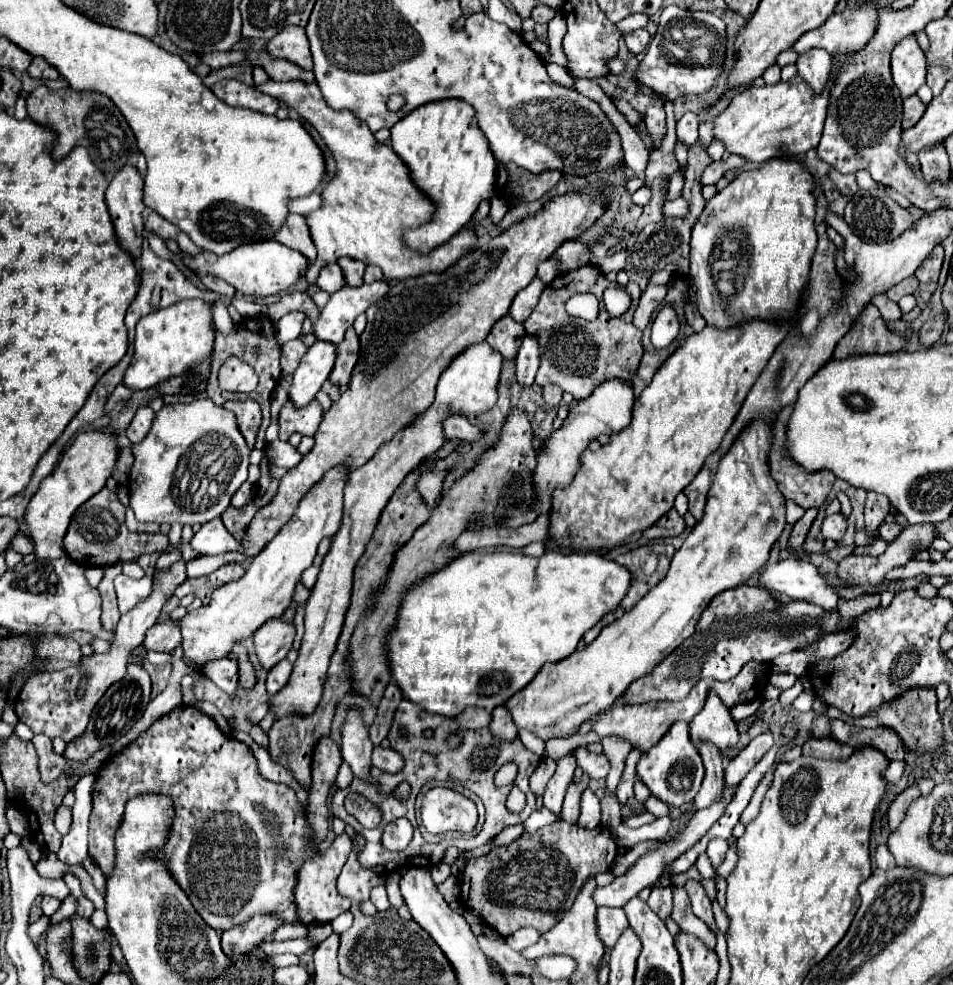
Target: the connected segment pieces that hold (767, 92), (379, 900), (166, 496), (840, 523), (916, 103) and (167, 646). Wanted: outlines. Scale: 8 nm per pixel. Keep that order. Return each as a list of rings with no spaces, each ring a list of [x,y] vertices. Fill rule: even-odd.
[[[847,51],[833,57],[833,67],[829,81],[821,93],[815,93],[809,83],[795,75],[789,81],[779,81],[775,85],[763,85],[763,87],[751,87],[745,93],[733,97],[729,107],[717,117],[715,121],[715,137],[721,139],[727,147],[727,151],[735,155],[743,155],[745,159],[753,163],[763,163],[775,157],[795,157],[803,155],[809,149],[817,147],[823,123],[827,117],[827,105],[829,105],[829,93],[835,85],[835,79],[839,71],[855,57],[857,51]]]
[[[377,885],[377,887],[371,889],[371,903],[373,903],[379,911],[385,911],[385,909],[391,907],[389,901],[387,901],[387,897],[385,897],[385,887],[383,887],[383,885]]]
[[[199,399],[193,403],[165,405],[147,435],[139,445],[133,445],[135,463],[129,475],[131,507],[141,523],[181,523],[181,525],[203,525],[229,507],[233,493],[247,481],[249,447],[237,427],[237,417],[215,405],[211,399]]]
[[[841,511],[825,517],[825,521],[823,521],[823,537],[825,539],[841,541],[843,535],[845,535],[845,531],[847,531],[847,519],[843,517]]]
[[[911,95],[907,99],[903,99],[905,103],[905,119],[903,119],[903,127],[909,129],[917,123],[917,119],[921,119],[921,115],[925,113],[925,105],[917,95]]]
[[[157,623],[153,625],[143,641],[143,647],[147,651],[161,651],[161,653],[173,653],[173,649],[181,643],[181,631],[179,627],[171,623]]]

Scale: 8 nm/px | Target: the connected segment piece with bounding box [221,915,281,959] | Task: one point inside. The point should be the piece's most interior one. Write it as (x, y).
(240, 940)

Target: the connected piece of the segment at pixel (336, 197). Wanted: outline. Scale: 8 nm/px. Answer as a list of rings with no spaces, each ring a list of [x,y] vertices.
[[[269,81],[257,85],[257,89],[285,101],[291,109],[299,111],[299,115],[319,131],[337,161],[337,175],[323,189],[323,207],[317,213],[313,211],[313,215],[305,217],[317,247],[317,258],[305,274],[309,284],[316,283],[321,263],[337,261],[339,257],[351,257],[363,261],[365,265],[377,265],[383,269],[385,277],[397,281],[421,277],[427,273],[441,275],[461,257],[471,253],[471,249],[477,245],[477,229],[465,225],[447,243],[435,247],[429,253],[419,253],[407,247],[403,241],[403,231],[427,225],[433,219],[437,205],[413,183],[411,171],[399,159],[399,155],[391,147],[378,143],[369,127],[353,113],[331,109],[315,83],[307,85],[303,81]]]

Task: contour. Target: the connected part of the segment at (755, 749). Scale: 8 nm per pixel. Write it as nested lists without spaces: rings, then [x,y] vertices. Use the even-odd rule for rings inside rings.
[[[761,733],[757,735],[737,757],[733,757],[725,769],[725,783],[731,787],[737,787],[741,779],[761,761],[761,757],[773,747],[773,737],[771,733]]]

